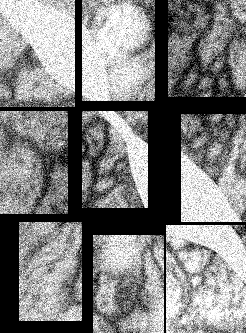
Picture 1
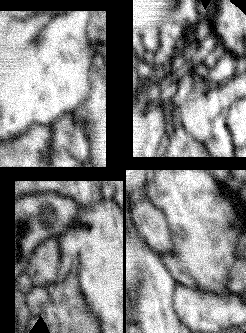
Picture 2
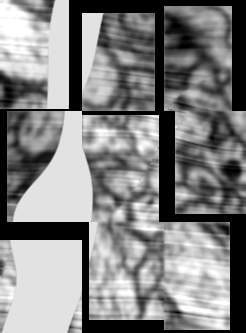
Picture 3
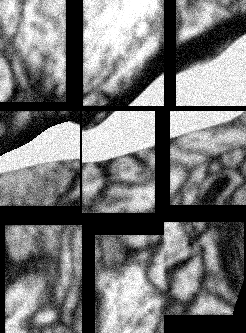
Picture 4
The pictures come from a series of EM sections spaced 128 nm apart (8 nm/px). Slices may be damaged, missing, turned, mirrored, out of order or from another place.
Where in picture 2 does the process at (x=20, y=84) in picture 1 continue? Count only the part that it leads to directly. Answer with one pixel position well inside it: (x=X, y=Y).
(x=46, y=81)

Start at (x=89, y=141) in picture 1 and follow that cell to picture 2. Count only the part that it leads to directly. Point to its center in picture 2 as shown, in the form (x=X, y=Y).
(x=74, y=143)

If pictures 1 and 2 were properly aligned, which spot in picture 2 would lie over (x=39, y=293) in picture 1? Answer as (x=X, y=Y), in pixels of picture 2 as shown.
(x=155, y=287)

